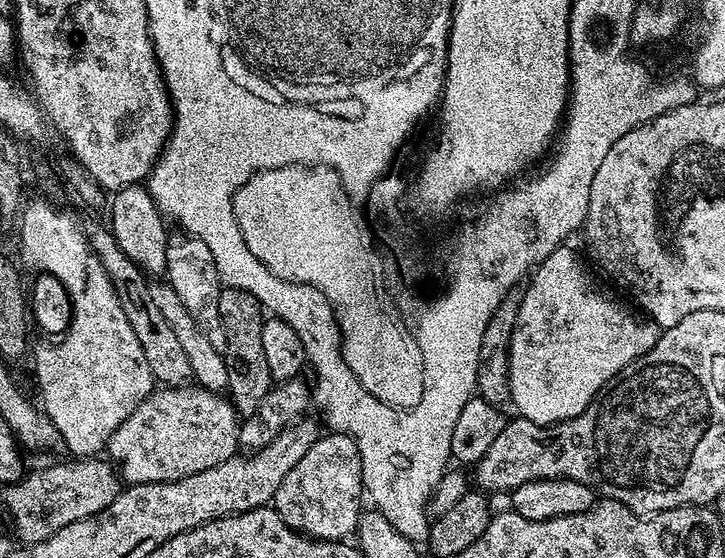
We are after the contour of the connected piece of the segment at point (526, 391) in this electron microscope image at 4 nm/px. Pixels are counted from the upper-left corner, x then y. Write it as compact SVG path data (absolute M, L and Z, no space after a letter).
M561 246L531 273L523 289L515 333L508 348L508 386L510 404L523 419L541 426L573 420L585 412L590 402L610 382L618 370L646 354L658 342L661 327L653 320L631 312L620 300L607 296L588 268L568 249Z

